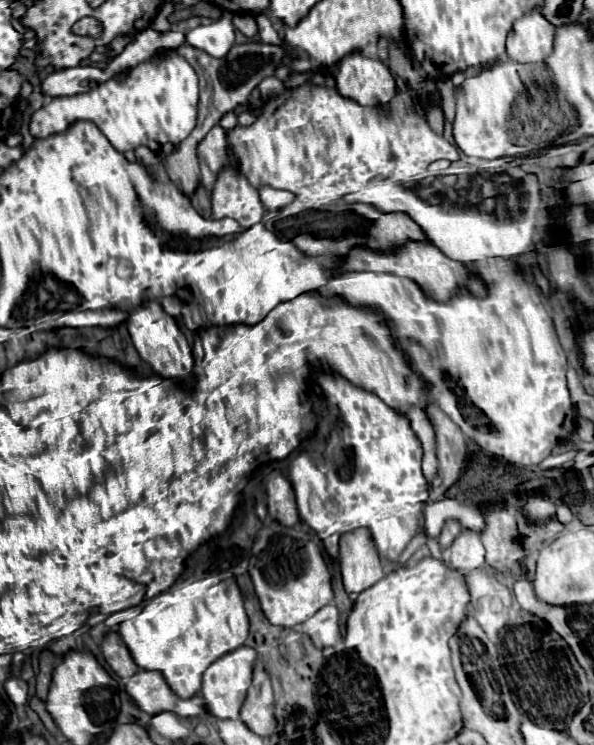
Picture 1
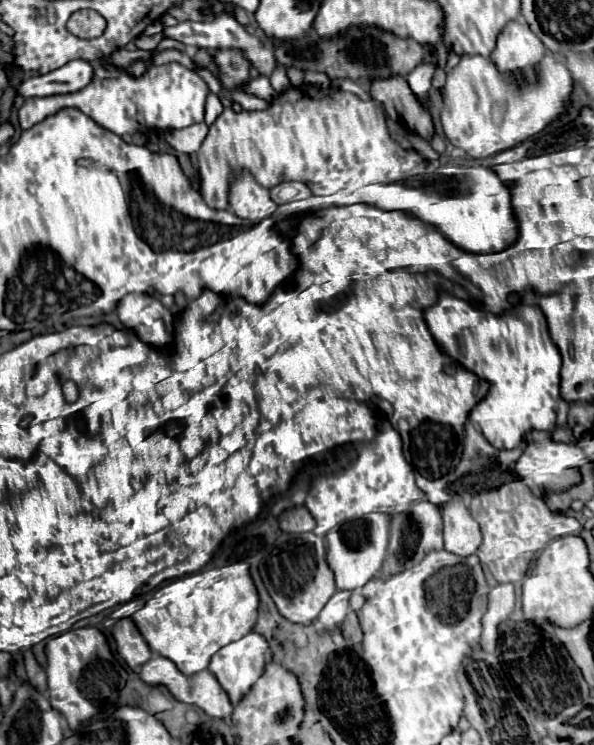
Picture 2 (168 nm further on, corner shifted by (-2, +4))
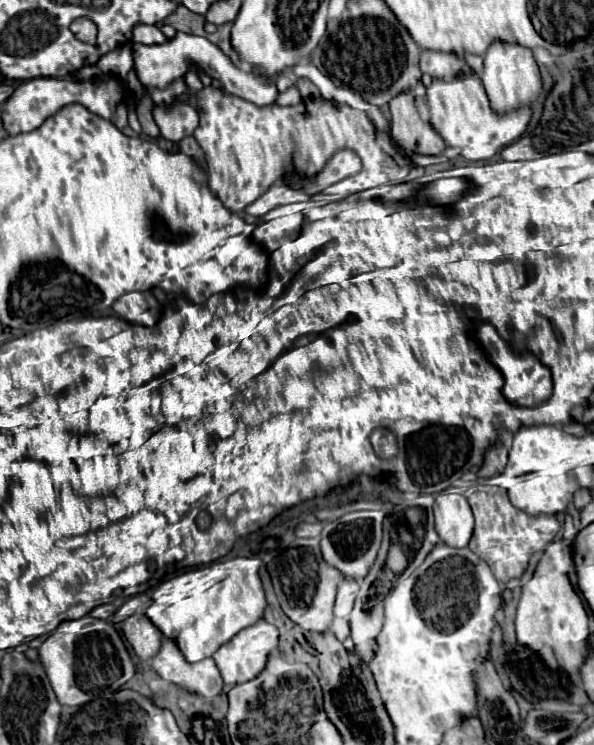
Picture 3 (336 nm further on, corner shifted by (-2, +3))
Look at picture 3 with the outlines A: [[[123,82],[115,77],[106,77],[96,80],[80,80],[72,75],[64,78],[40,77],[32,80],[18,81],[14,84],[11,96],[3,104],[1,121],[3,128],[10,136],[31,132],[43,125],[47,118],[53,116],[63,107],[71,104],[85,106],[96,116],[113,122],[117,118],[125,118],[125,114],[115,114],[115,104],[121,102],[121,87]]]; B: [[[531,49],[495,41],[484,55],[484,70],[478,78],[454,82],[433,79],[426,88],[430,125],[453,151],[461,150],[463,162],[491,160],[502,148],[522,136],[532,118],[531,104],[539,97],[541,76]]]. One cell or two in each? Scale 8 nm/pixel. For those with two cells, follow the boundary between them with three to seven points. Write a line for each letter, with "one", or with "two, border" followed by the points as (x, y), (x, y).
A: one
B: two, border (479, 76), (489, 105), (497, 113), (501, 114), (522, 105), (529, 106)

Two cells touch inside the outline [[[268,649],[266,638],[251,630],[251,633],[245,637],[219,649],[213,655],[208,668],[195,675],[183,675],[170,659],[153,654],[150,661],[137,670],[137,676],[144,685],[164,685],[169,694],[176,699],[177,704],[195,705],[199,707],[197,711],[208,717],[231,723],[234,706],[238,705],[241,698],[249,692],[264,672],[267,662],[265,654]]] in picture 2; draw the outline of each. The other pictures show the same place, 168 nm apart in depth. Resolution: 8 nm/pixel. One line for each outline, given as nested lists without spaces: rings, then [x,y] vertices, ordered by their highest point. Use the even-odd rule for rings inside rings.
[[[251,630],[251,633],[245,635],[245,637],[242,637],[238,641],[233,641],[229,645],[225,645],[225,647],[219,649],[213,655],[208,666],[208,671],[215,676],[215,679],[217,679],[219,685],[227,693],[233,706],[238,705],[241,698],[249,692],[252,685],[261,677],[267,662],[265,654],[268,649],[269,646],[266,638],[261,636],[260,633],[255,633]]]
[[[153,654],[150,661],[147,661],[146,664],[137,670],[137,676],[144,685],[164,685],[179,705],[180,703],[195,705],[195,707],[199,707],[197,711],[206,714],[208,717],[228,723],[232,722],[234,706],[230,703],[227,693],[225,693],[224,689],[219,685],[215,676],[208,671],[208,668],[204,669],[204,671],[199,671],[199,673],[195,673],[195,675],[183,675],[170,659]]]

